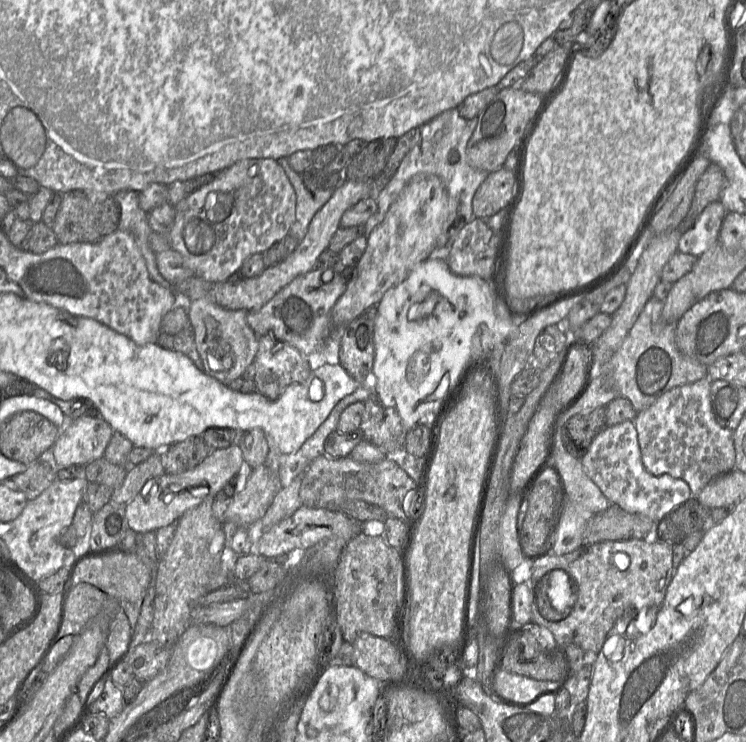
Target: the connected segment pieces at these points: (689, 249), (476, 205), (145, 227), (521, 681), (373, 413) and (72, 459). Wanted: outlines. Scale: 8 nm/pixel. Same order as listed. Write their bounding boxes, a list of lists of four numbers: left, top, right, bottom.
[[678,201,727,257],[472,167,517,219],[114,190,172,287],[493,665,557,704],[358,394,406,455],[51,415,114,468]]

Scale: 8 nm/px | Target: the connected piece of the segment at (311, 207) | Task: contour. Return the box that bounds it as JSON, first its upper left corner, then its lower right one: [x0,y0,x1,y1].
[276,157,335,243]

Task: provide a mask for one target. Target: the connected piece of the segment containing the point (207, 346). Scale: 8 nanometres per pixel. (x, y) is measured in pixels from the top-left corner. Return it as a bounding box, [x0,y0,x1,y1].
[188,299,258,385]

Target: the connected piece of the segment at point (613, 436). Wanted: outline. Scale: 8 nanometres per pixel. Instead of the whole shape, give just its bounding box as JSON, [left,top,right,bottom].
[580,421,692,523]

